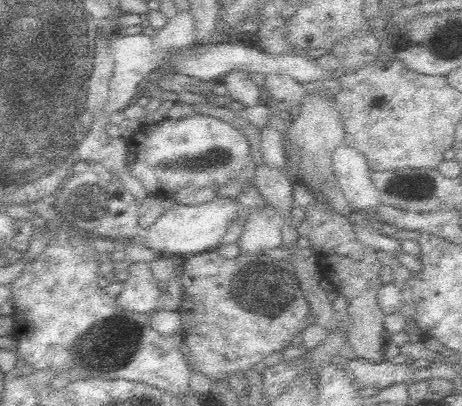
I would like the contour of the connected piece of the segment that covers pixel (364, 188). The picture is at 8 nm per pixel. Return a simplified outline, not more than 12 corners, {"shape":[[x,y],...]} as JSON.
{"shape":[[342,143],[331,162],[352,210],[380,203],[362,154]]}

